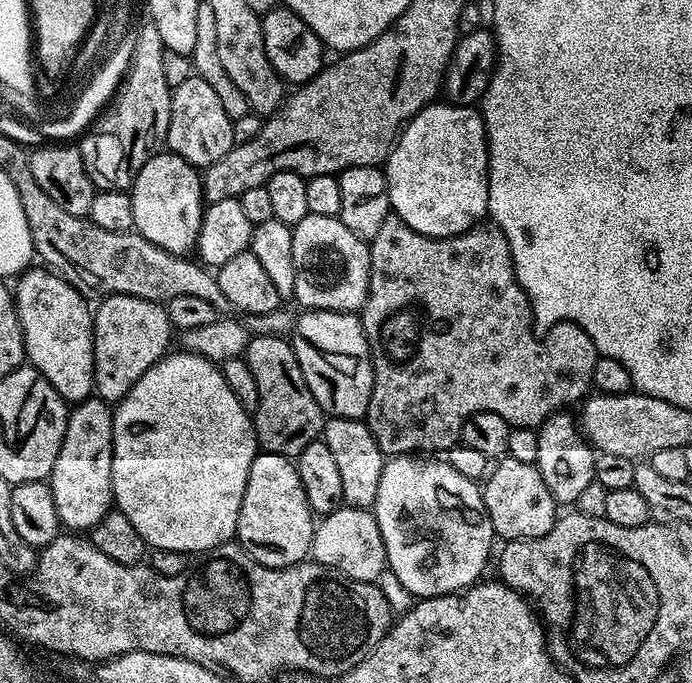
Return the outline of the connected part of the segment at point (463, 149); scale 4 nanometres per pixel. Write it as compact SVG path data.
M433 102L423 108L417 116L413 116L404 125L398 139L392 145L392 153L386 161L386 175L388 177L388 197L392 203L391 211L406 222L418 234L427 236L461 236L471 228L477 227L488 216L488 131L484 129L484 117L475 107L463 104L449 104L447 102Z

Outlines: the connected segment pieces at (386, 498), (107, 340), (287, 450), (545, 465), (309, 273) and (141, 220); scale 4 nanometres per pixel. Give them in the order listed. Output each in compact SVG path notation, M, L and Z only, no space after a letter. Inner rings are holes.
M420 454L387 457L386 479L378 484L374 515L378 530L382 530L388 568L398 574L398 582L402 582L413 597L448 596L451 592L463 592L485 575L484 567L488 564L494 533L484 505L484 494L476 480L458 474L447 459L425 458Z
M118 294L117 296L105 296L99 301L100 305L95 305L94 315L92 318L92 337L94 338L94 392L101 400L109 402L119 402L124 399L126 394L164 356L169 355L170 347L168 343L173 343L174 329L168 309L161 301L147 300L138 298L130 294Z
M252 336L243 357L248 361L258 382L258 406L254 413L256 439L265 452L295 458L323 433L326 413L310 394L302 366L294 354L291 343L282 336Z
M567 411L556 412L549 416L538 429L538 458L536 469L542 474L550 494L555 498L557 505L575 505L578 494L586 490L596 479L597 453L591 444L582 435L576 420Z
M309 212L302 222L292 228L294 238L294 300L304 310L317 308L331 312L359 313L368 297L368 283L370 282L370 254L368 244L360 240L341 222L339 216L323 216Z
M161 150L144 163L130 195L134 206L132 227L142 238L175 256L188 256L195 249L206 207L202 176L196 165L173 152Z

